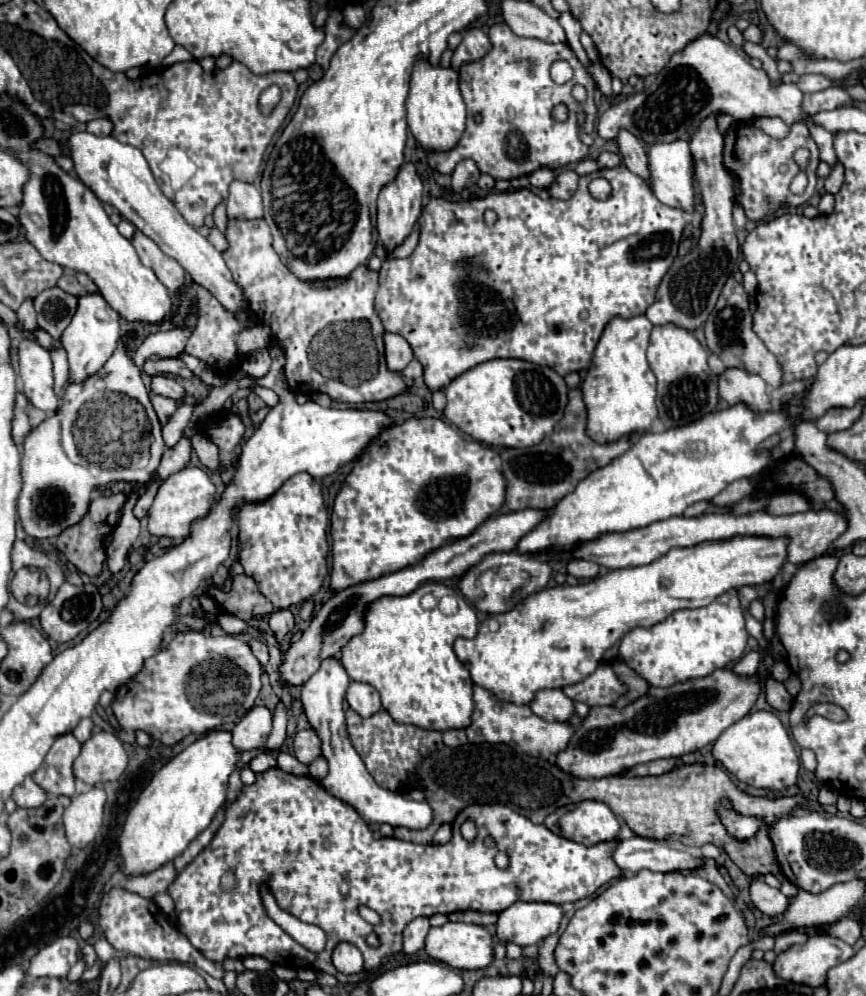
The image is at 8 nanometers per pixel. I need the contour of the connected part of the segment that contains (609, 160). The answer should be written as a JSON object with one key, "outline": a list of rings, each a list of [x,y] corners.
{"outline":[[[602,152],[598,156],[598,168],[616,168],[616,166],[622,166],[622,158],[618,154]]]}

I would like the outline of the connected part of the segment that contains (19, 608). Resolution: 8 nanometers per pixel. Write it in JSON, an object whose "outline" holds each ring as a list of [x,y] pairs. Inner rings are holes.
{"outline":[[[10,598],[8,608],[14,612],[16,620],[34,620],[40,616],[44,606],[26,606],[26,604],[20,604],[16,598]]]}

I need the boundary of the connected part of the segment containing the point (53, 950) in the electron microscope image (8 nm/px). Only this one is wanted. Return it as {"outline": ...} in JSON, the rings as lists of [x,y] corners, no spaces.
{"outline":[[[74,936],[58,938],[56,942],[42,948],[28,966],[28,974],[34,976],[54,976],[54,978],[66,978],[68,970],[78,962],[80,958],[80,942]]]}

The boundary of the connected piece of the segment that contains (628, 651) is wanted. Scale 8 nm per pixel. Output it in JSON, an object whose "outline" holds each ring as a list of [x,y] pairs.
{"outline":[[[728,590],[704,608],[678,610],[656,626],[630,630],[620,642],[620,654],[650,686],[674,686],[676,682],[704,678],[712,674],[712,670],[738,662],[746,650],[748,638],[738,592]]]}

